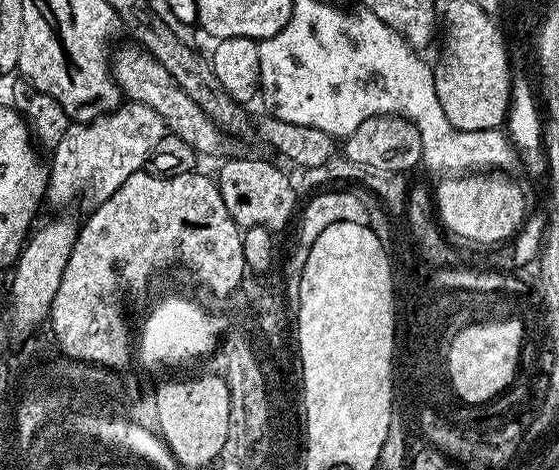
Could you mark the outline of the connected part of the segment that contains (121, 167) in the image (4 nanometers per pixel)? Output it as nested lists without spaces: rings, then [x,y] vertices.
[[[126,102],[127,105],[118,106],[108,113],[100,115],[92,123],[70,122],[67,133],[63,133],[63,138],[59,145],[51,148],[53,163],[48,164],[49,169],[49,190],[47,192],[48,202],[54,203],[57,209],[68,208],[68,203],[76,201],[80,195],[86,195],[92,201],[100,201],[111,197],[115,189],[119,189],[127,181],[127,177],[134,175],[136,171],[142,170],[148,164],[151,153],[159,141],[163,141],[166,135],[165,122],[163,117],[155,109],[151,109],[143,103]]]

